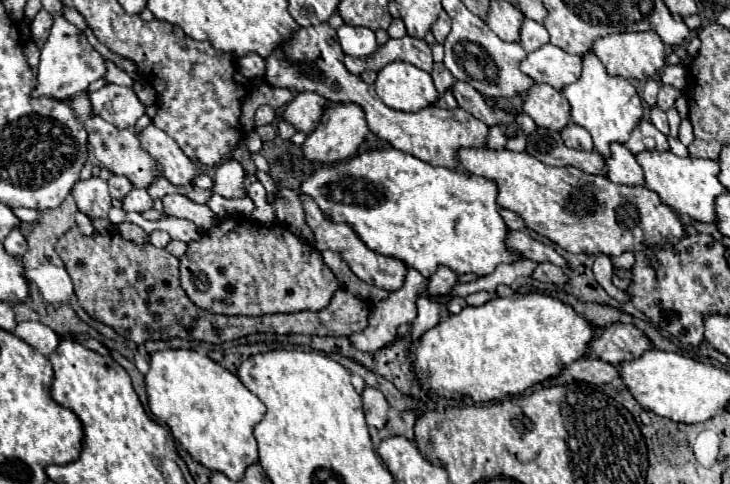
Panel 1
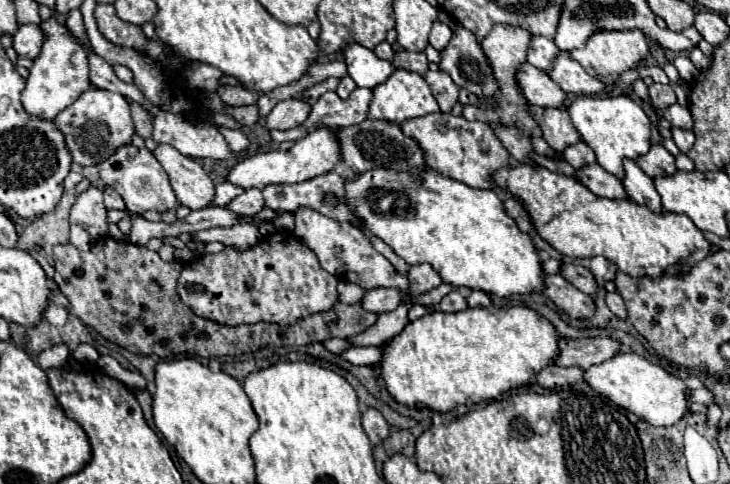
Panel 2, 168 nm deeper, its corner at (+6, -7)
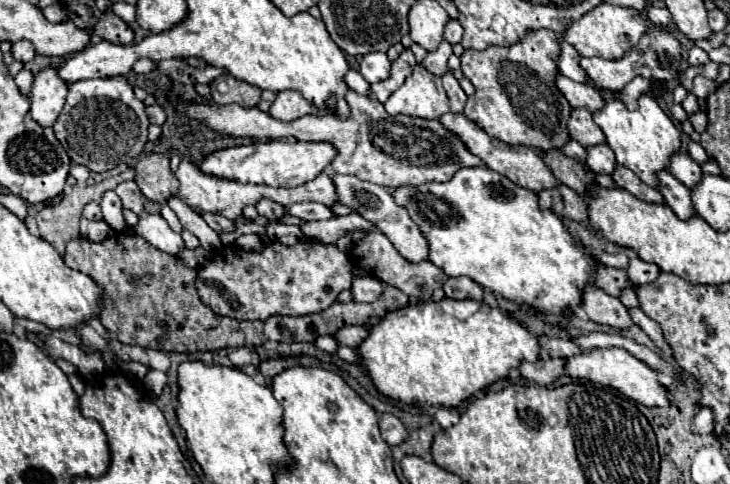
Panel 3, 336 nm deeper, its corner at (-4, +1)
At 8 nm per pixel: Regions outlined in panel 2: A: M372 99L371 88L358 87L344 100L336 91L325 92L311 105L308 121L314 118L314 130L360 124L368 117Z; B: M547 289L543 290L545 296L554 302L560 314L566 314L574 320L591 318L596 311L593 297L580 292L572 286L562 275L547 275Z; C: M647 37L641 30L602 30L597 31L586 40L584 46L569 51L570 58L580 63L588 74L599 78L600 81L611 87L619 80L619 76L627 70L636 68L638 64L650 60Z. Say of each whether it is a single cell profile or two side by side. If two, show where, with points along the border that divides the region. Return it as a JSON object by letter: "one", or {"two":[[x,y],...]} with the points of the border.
{"A":"one","B":"one","C":"one"}

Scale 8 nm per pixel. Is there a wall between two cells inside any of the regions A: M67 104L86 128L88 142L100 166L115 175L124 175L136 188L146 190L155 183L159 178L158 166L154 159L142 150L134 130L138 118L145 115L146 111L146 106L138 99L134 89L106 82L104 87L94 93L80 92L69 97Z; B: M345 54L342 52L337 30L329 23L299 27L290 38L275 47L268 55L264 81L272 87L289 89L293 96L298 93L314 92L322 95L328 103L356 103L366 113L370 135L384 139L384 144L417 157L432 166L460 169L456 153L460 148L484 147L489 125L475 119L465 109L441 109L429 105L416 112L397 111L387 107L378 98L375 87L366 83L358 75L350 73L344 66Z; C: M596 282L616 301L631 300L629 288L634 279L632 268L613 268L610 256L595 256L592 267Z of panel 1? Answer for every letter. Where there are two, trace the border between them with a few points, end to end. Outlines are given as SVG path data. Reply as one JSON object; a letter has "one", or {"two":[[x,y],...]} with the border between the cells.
{"A":{"two":[[89,94],[89,103],[95,112],[118,127],[133,130]]},"B":"one","C":{"two":[[613,268],[611,282],[617,288],[628,293]]}}

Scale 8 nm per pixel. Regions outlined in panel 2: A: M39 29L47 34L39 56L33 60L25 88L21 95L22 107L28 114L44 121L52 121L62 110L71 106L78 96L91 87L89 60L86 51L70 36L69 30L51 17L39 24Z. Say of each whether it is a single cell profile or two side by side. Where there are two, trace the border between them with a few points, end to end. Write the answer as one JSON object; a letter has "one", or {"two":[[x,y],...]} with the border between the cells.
{"A":"one"}

